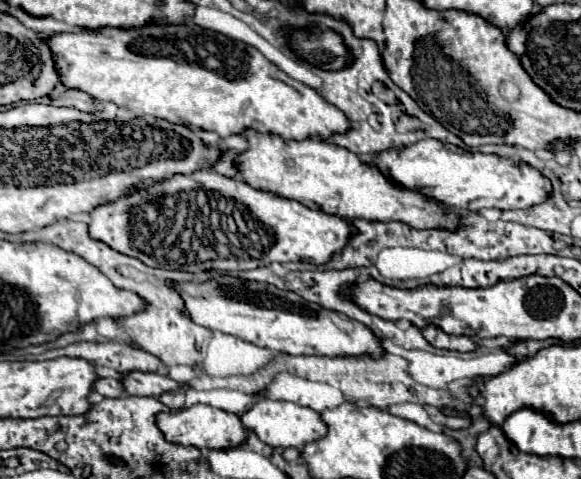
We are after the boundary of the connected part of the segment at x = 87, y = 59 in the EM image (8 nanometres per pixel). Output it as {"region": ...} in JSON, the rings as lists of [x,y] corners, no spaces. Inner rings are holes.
{"region":[[[147,24],[143,28],[103,28],[95,34],[57,34],[49,38],[49,46],[55,58],[55,66],[61,74],[61,82],[69,88],[83,90],[97,100],[111,100],[117,106],[131,110],[137,116],[165,118],[173,124],[195,126],[201,130],[217,132],[221,138],[233,134],[243,134],[253,128],[265,134],[277,134],[285,140],[305,140],[305,138],[329,138],[333,134],[343,134],[351,128],[351,122],[339,108],[327,104],[323,96],[311,86],[293,80],[275,64],[271,64],[257,48],[231,40],[219,32],[205,30],[197,24],[181,26],[161,26]],[[301,84],[301,90],[295,88]]]}

